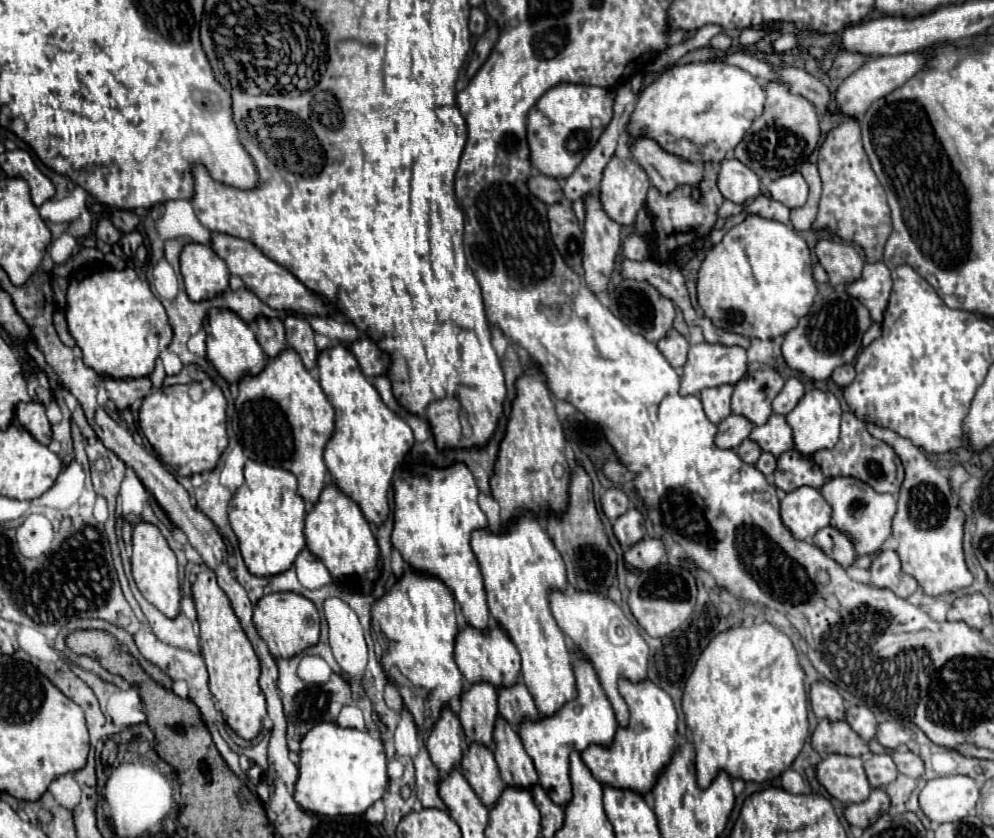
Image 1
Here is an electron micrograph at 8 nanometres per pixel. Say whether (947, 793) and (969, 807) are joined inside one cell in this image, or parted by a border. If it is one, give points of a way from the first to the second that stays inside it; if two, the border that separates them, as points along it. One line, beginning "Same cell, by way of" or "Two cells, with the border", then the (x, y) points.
Same cell, by way of (960, 792)

